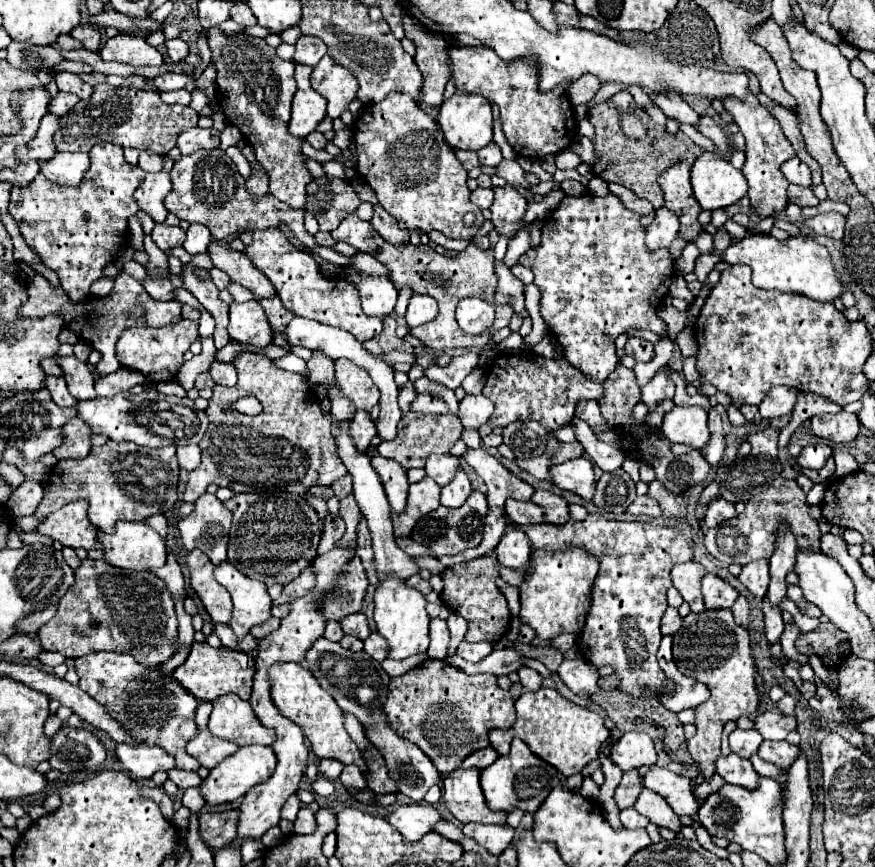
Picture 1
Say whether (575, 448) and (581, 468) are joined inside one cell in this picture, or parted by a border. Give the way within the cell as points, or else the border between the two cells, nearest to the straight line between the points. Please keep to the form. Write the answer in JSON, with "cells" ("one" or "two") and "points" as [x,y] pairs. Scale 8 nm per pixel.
{"cells":"two","points":[[550,465],[554,466],[564,464],[568,461],[576,460],[578,457],[583,457]]}

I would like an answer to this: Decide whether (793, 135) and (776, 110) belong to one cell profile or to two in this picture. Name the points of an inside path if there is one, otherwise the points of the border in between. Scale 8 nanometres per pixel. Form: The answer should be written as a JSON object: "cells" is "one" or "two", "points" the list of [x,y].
{"cells":"one","points":[[788,122]]}

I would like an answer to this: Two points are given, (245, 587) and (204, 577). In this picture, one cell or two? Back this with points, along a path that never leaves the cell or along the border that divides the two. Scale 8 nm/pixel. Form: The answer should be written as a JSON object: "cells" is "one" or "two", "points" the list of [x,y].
{"cells":"two","points":[[215,566],[214,575],[216,581],[218,581],[220,585],[223,585],[228,590],[228,593],[230,593],[233,601],[232,618],[229,625]]}

